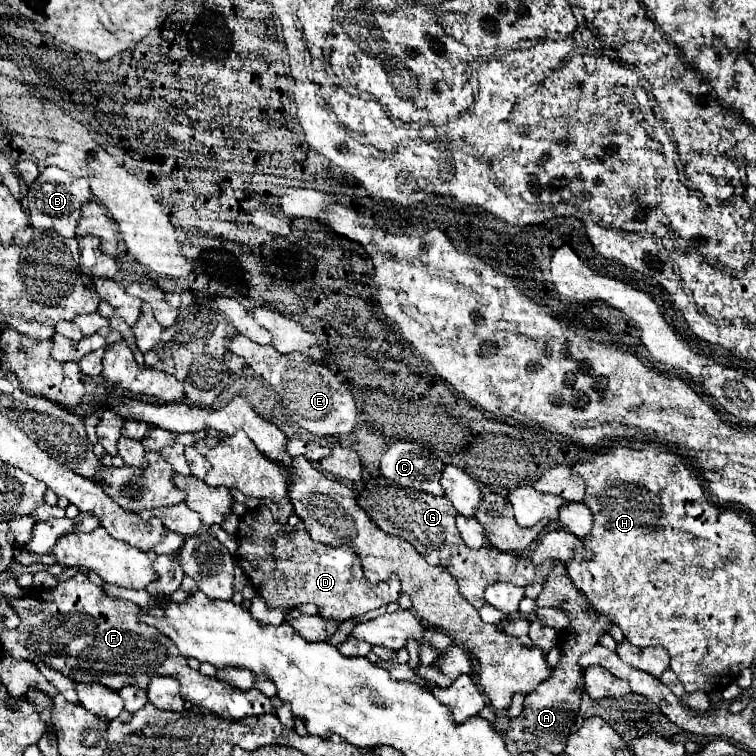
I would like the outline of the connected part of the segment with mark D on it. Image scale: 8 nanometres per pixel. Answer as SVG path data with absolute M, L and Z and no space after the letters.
M266 504L246 510L236 530L238 550L234 552L236 564L242 568L252 588L266 600L270 608L298 608L302 604L316 604L318 616L324 620L344 622L348 618L364 616L370 610L396 602L400 598L400 580L392 576L386 582L370 584L364 578L357 554L348 545L326 546L312 542L302 526L286 530L272 518Z

